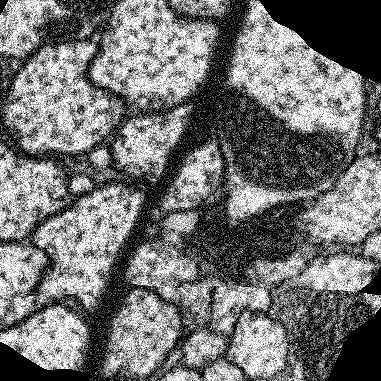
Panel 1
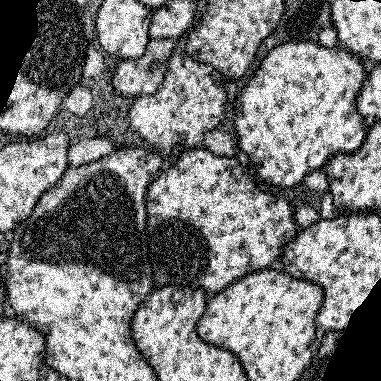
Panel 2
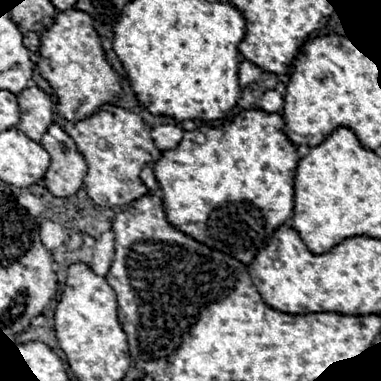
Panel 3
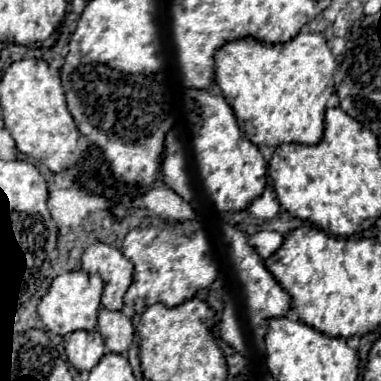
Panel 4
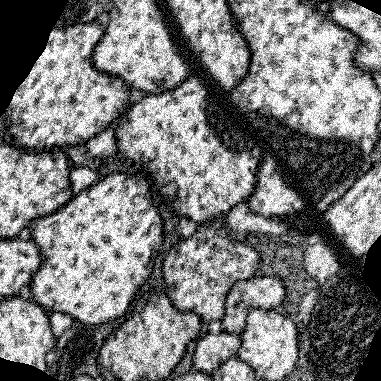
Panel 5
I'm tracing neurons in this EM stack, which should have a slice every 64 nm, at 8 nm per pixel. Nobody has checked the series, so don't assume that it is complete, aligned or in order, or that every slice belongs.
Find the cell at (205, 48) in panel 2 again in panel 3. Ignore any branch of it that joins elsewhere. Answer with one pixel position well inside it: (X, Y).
(71, 61)

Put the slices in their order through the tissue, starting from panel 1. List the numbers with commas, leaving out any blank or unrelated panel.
1, 4, 5, 2, 3

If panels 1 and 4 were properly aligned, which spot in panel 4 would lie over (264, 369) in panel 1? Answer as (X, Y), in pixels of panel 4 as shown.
(54, 315)

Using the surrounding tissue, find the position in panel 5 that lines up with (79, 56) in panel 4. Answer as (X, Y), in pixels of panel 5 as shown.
(366, 142)

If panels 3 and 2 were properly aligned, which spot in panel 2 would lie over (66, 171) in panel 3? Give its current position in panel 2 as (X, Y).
(141, 75)

